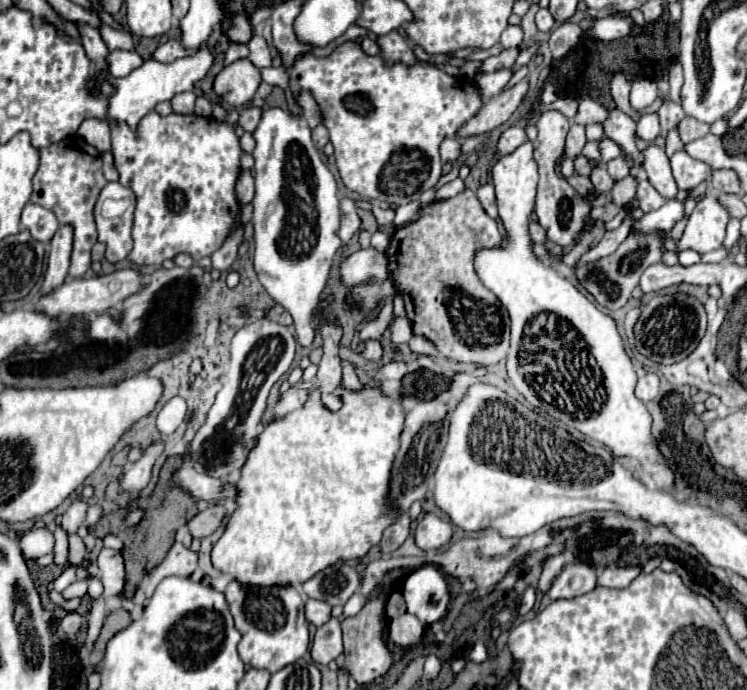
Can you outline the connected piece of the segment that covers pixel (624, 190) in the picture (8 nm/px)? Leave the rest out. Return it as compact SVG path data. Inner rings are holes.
M627 176L627 178L619 180L619 182L615 182L615 186L613 186L613 190L611 190L613 202L615 202L617 206L623 206L623 204L627 204L629 200L633 200L633 198L635 198L635 186L637 186L637 180L635 180L633 176Z

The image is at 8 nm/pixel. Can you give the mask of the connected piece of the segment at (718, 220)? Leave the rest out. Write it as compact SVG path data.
M707 190L705 196L697 202L695 210L691 212L677 248L693 248L699 254L721 248L729 218L731 216L727 208Z

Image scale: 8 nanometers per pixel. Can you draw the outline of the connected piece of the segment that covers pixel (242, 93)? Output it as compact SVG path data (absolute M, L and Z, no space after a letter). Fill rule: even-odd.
M247 58L233 62L223 68L223 72L215 78L215 92L231 106L247 104L261 84L259 68L253 66Z

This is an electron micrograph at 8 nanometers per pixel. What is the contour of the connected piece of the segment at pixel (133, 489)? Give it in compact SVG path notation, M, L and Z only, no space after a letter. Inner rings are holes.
M157 442L157 444L151 444L145 454L141 456L139 462L131 464L123 478L121 478L121 490L123 492L129 492L131 496L137 496L147 484L149 484L149 478L151 478L151 466L155 462L155 458L161 454L163 450L163 442Z

